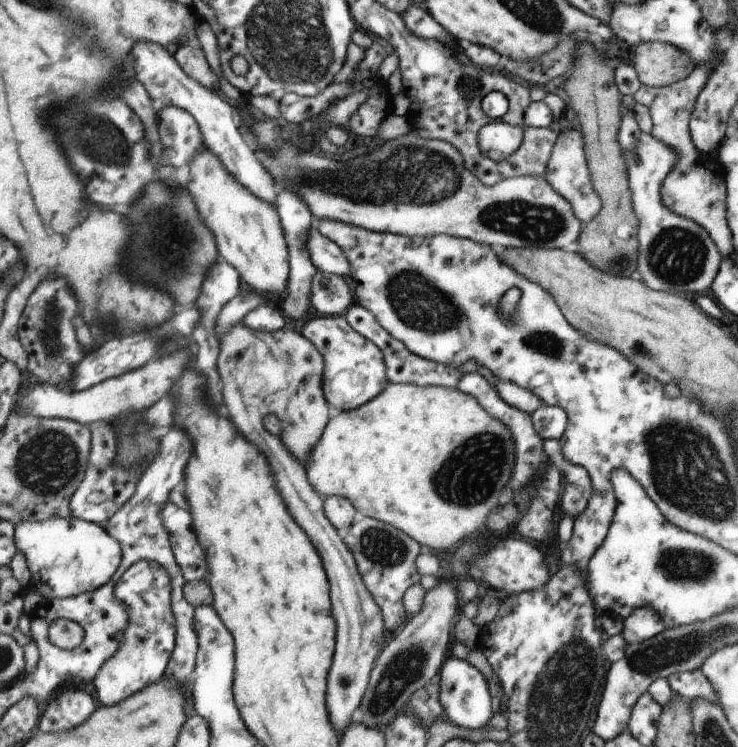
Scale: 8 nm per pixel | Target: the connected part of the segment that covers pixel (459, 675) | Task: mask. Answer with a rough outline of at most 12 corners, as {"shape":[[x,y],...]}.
{"shape":[[450,655],[439,675],[443,717],[463,728],[491,718],[485,678]]}

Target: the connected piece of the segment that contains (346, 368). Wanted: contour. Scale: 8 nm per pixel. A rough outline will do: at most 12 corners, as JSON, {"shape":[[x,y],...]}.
{"shape":[[323,316],[302,332],[324,353],[334,413],[388,387],[383,353],[349,324]]}

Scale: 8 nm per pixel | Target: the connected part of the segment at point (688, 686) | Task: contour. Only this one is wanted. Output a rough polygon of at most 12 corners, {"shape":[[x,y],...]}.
{"shape":[[700,669],[668,679],[675,695],[717,702],[716,690]]}

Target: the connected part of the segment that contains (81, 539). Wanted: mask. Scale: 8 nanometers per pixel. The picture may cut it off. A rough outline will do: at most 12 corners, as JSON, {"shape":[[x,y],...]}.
{"shape":[[74,515],[16,525],[47,602],[101,588],[123,560]]}

